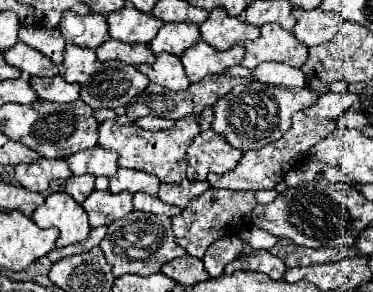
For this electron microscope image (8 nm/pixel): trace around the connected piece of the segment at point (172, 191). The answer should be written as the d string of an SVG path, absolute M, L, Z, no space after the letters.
M187 178L183 182L177 182L177 184L161 184L159 188L159 194L157 198L167 202L167 204L173 204L173 206L179 206L179 208L185 208L189 204L191 198L197 198L201 196L205 190L209 190L209 182L189 182Z

